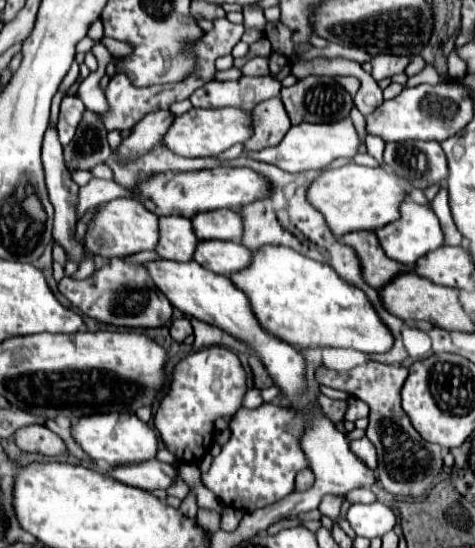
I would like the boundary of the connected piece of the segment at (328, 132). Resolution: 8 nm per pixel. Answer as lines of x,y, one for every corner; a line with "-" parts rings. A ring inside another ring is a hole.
342,119
336,123
300,123
290,127
280,145
272,149
260,149
260,153
246,153
256,161
264,161
284,169
286,173
302,173
302,171
322,171
338,157
354,157
358,153
358,133
352,125
352,119

